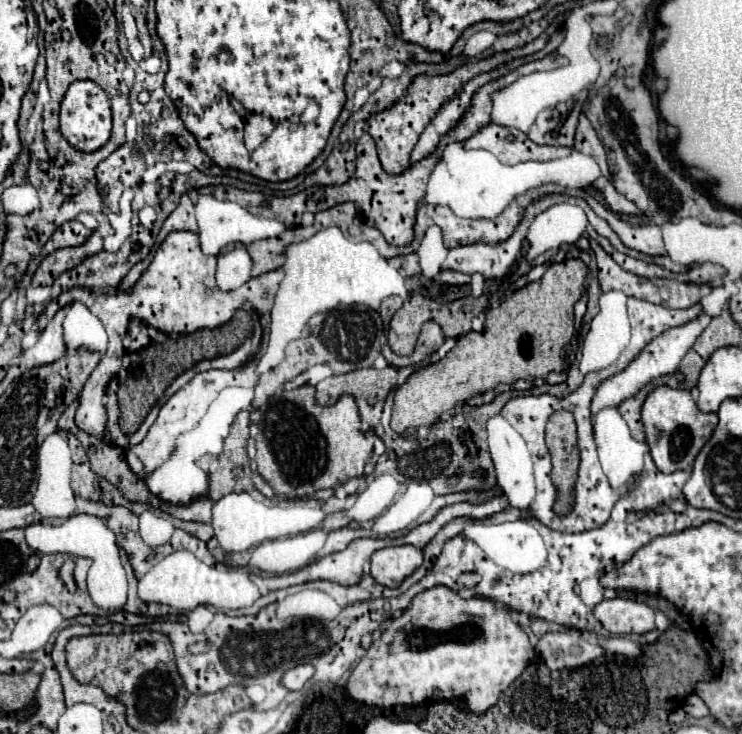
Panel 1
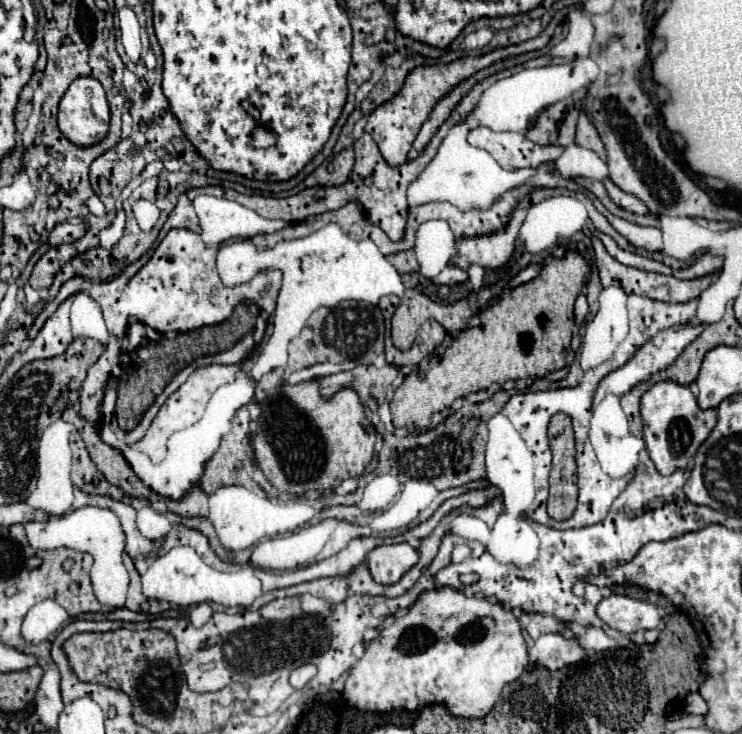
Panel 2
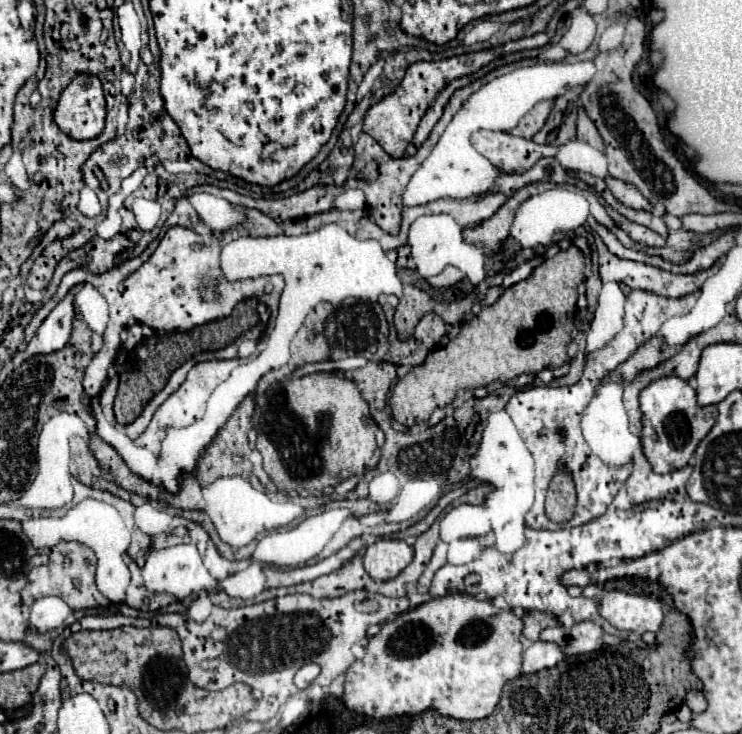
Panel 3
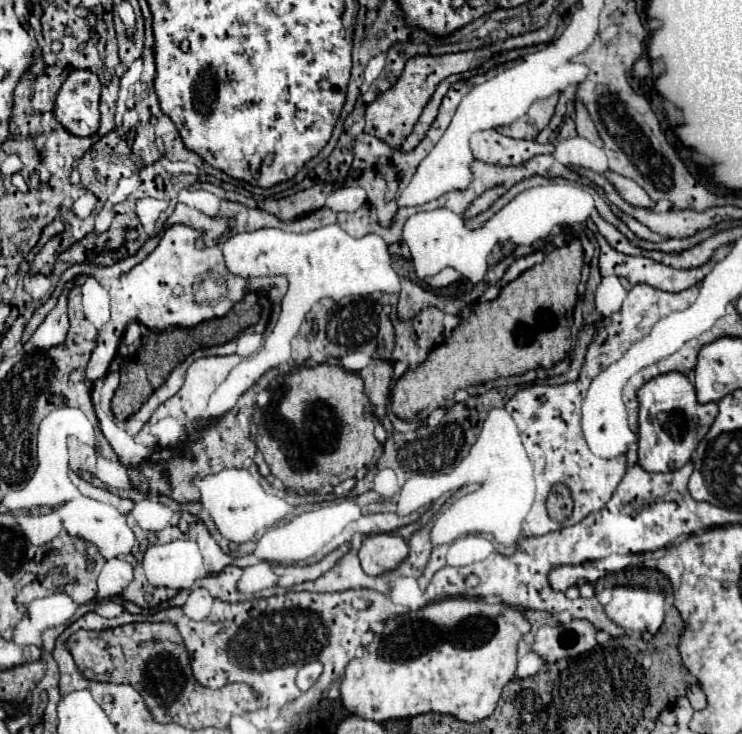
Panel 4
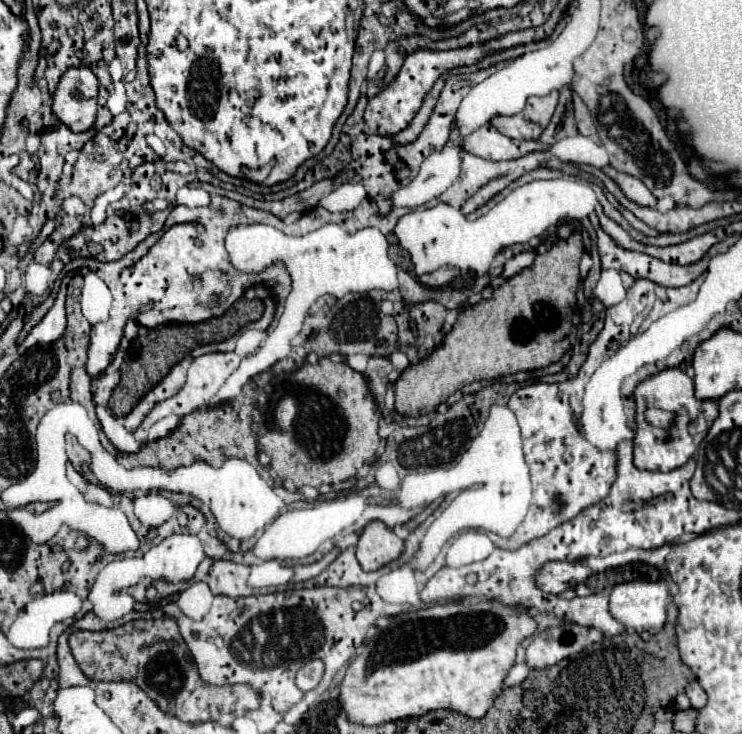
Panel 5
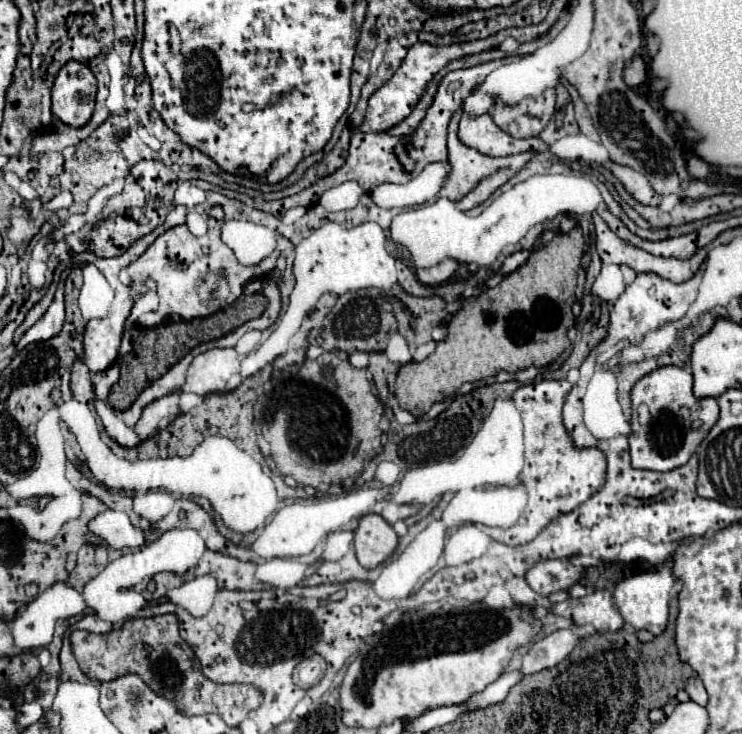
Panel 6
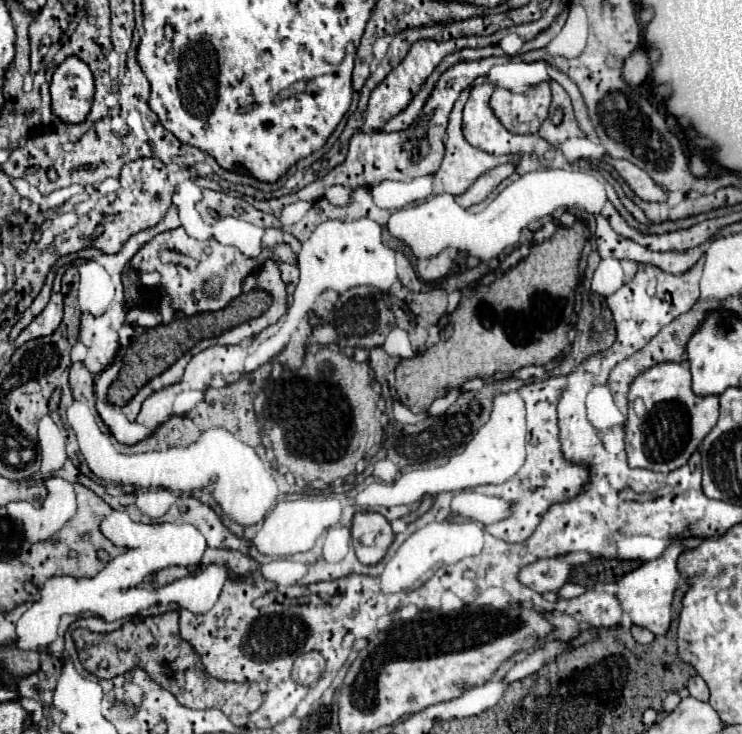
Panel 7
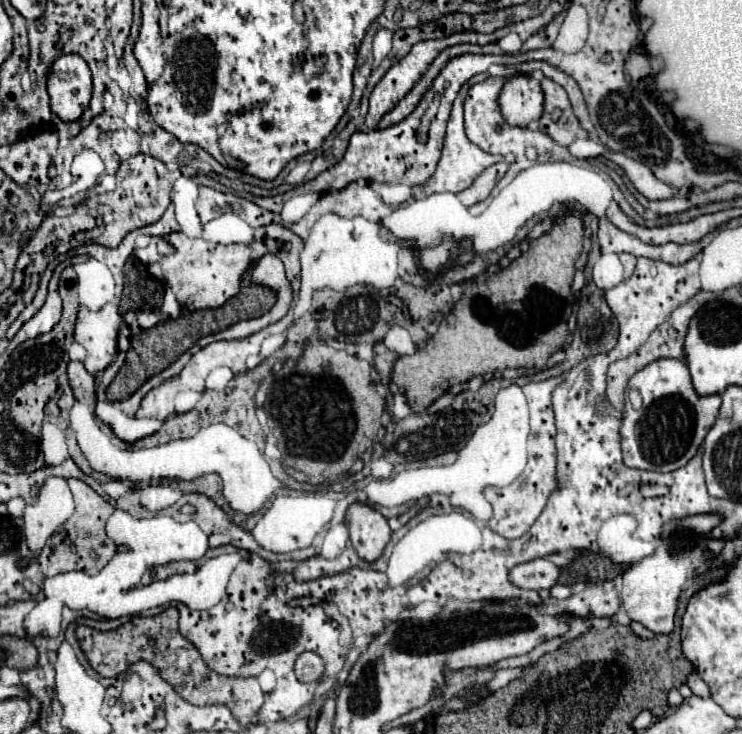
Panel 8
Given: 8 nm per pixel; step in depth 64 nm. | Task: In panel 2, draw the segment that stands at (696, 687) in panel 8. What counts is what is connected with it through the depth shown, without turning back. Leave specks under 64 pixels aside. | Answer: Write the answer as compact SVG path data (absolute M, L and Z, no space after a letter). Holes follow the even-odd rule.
M692 692L692 694L688 694L686 700L684 700L684 712L686 712L686 714L696 714L696 716L706 716L708 706L706 706L704 698L702 698L698 692Z

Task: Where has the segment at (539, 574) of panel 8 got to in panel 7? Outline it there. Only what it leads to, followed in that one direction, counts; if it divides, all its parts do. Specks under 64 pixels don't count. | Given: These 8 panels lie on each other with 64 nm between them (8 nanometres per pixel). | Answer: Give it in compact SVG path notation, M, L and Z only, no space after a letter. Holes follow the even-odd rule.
M558 558L548 560L536 560L534 564L520 570L520 582L540 594L544 592L556 592L570 580L572 566L566 562L560 562Z

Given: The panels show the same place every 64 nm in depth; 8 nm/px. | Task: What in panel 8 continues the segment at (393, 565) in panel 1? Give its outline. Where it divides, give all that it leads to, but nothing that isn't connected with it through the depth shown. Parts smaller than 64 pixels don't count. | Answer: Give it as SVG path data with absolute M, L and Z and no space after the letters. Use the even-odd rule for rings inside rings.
M352 504L346 514L346 524L356 554L364 562L376 562L390 542L392 530L388 520L370 506Z

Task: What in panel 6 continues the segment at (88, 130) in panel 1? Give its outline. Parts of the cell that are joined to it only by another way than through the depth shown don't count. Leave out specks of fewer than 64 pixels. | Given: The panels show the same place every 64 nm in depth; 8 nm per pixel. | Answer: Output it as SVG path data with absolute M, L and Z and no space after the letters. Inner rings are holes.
M68 62L52 86L52 114L64 124L80 128L94 112L96 78L86 64Z

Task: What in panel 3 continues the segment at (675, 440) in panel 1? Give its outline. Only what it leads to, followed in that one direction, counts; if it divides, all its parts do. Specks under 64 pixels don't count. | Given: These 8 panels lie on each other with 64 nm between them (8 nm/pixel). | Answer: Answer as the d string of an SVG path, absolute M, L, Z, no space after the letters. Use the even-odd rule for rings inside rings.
M666 376L648 384L640 392L640 410L642 410L642 448L654 472L658 474L668 474L688 466L690 456L694 454L700 440L712 430L718 416L716 406L700 408L696 404L696 392L690 388L686 380L678 376Z

